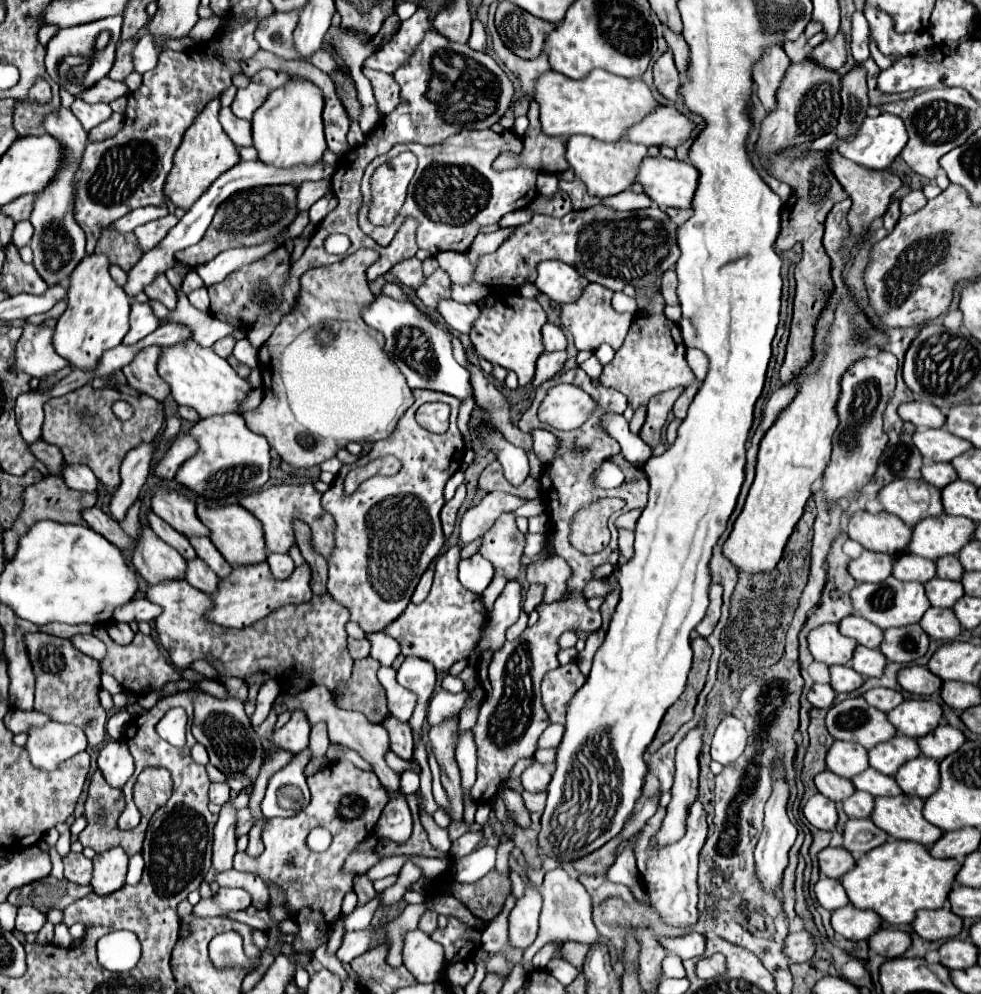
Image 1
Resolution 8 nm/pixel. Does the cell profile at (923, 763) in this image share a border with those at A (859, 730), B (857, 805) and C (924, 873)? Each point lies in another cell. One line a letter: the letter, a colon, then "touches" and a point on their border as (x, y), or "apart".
A: apart
B: apart
C: apart

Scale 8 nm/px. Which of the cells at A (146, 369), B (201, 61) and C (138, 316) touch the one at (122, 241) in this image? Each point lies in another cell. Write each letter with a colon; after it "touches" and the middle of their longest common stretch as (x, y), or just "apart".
A: apart
B: touches (100, 236)
C: apart

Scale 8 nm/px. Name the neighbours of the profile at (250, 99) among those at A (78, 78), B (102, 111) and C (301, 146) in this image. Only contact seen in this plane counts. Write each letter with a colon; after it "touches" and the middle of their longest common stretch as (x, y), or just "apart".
A: apart
B: apart
C: touches (261, 105)

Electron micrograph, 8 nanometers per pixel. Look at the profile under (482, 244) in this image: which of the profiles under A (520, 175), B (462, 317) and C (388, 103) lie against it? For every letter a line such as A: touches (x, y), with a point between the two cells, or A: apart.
A: touches (472, 242)
B: apart
C: apart

